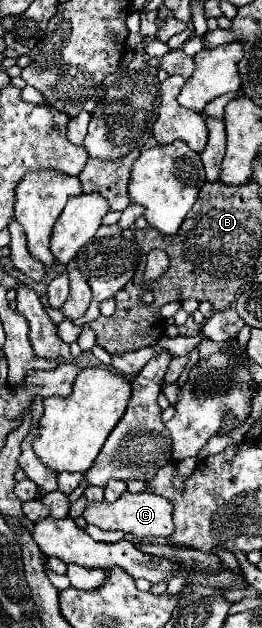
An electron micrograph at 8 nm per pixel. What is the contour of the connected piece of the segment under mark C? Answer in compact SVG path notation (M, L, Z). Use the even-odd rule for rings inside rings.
M126 492L122 494L116 502L88 502L82 518L88 524L98 526L100 530L122 530L126 534L134 534L134 536L170 536L174 526L172 526L172 506L166 498L156 496L156 494L132 494Z

